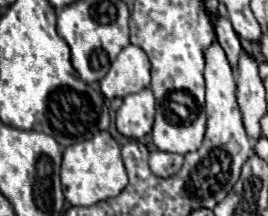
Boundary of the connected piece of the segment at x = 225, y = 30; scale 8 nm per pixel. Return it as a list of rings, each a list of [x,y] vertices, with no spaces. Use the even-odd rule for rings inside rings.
[[[218,18],[216,20],[216,36],[218,36],[218,44],[224,48],[226,52],[226,58],[228,62],[232,62],[232,70],[236,74],[238,70],[238,60],[240,60],[240,52],[242,52],[242,46],[240,46],[240,38],[238,34],[232,30],[232,24],[228,18]]]

